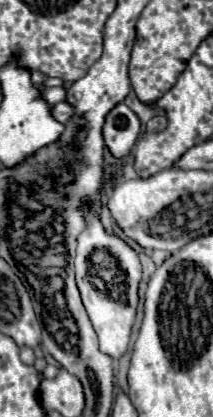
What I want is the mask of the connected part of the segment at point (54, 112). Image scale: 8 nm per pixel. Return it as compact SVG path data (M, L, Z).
M59 102L51 108L51 116L55 116L55 120L59 120L59 122L67 122L71 114L73 114L73 108L67 102Z

